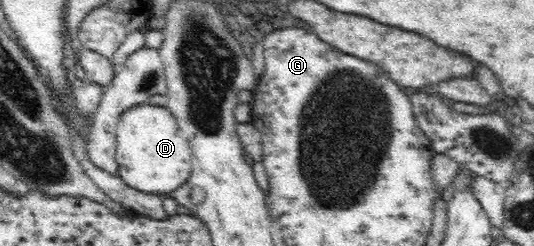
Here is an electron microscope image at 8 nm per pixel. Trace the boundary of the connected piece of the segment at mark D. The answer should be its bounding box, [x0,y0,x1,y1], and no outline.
[116,105,191,195]

